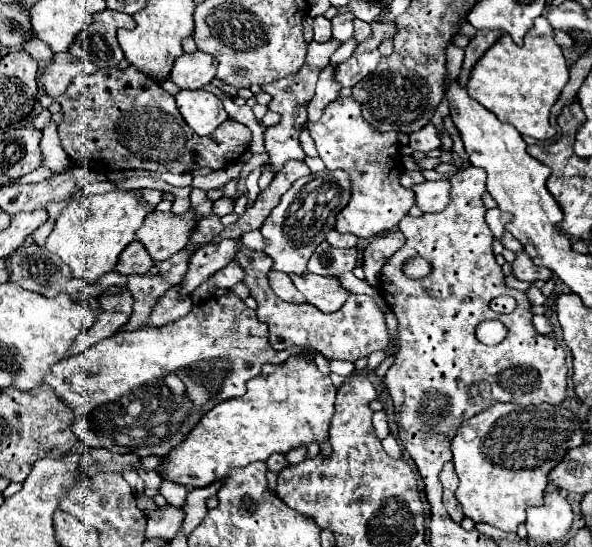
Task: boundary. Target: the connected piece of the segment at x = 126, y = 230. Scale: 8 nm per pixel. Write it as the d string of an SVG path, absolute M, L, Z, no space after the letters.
M109 191L103 195L85 195L73 199L61 215L55 219L55 227L45 241L45 247L57 253L73 271L75 277L95 283L101 275L115 269L121 251L135 239L135 231L141 227L147 205L135 191Z

